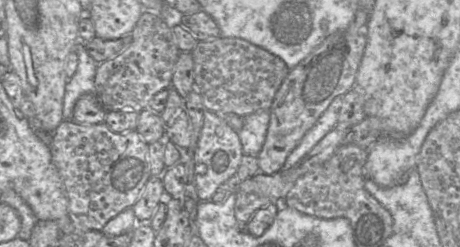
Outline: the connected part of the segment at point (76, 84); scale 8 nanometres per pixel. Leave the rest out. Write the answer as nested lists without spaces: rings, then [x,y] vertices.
[[[84,42],[76,46],[78,66],[74,75],[68,79],[63,102],[63,119],[71,120],[77,100],[84,94],[94,93],[95,75],[98,64],[88,54]]]

